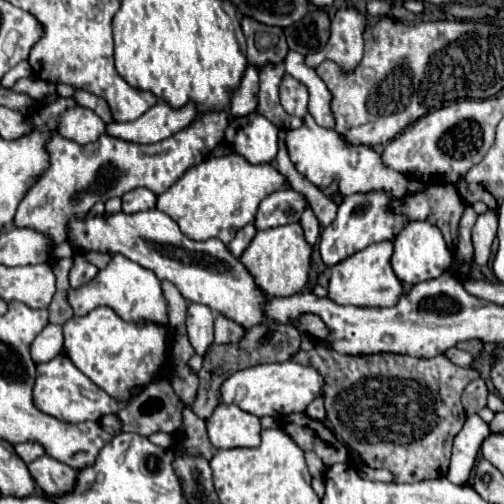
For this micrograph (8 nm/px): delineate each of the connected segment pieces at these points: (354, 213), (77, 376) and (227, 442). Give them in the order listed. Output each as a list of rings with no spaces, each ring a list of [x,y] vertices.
[[[382,190],[344,196],[344,202],[338,206],[336,220],[326,226],[320,236],[320,254],[324,264],[334,266],[352,256],[354,252],[366,248],[368,244],[396,238],[396,234],[408,224],[408,220],[400,218],[400,214],[392,214],[392,210],[388,210],[388,202],[392,202],[392,198],[388,198],[388,194],[384,194]]]
[[[58,354],[50,362],[38,364],[38,378],[36,378],[36,386],[34,386],[34,402],[42,412],[46,412],[46,414],[50,414],[62,422],[86,422],[86,420],[98,422],[104,414],[112,414],[112,412],[128,406],[128,402],[132,402],[142,390],[144,390],[142,386],[132,388],[130,398],[126,402],[120,402],[120,400],[112,398],[110,394],[106,394],[102,388],[98,388],[86,374],[82,374],[68,356]]]
[[[220,404],[206,420],[210,442],[220,448],[256,448],[260,444],[260,420],[236,404]]]

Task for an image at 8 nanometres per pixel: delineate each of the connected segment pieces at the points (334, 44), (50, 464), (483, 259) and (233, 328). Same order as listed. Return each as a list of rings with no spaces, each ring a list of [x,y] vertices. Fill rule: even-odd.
[[[354,6],[338,10],[332,20],[330,40],[320,52],[310,54],[306,58],[308,66],[316,68],[322,60],[334,60],[344,70],[354,70],[362,60],[364,52],[364,38],[362,38],[364,28],[366,28],[366,16],[358,12]]]
[[[42,456],[38,460],[34,460],[32,464],[28,464],[28,470],[32,474],[32,478],[36,480],[38,488],[42,492],[46,492],[48,496],[64,496],[68,494],[68,490],[72,490],[72,486],[76,484],[76,470],[50,458],[50,456]]]
[[[486,210],[484,214],[478,216],[478,222],[472,230],[472,242],[474,242],[474,262],[484,266],[490,258],[490,244],[496,238],[498,230],[498,216],[496,210]]]
[[[216,316],[216,322],[214,322],[214,332],[216,332],[216,338],[214,342],[216,344],[230,344],[230,342],[240,342],[240,338],[244,338],[244,328],[238,326],[236,322],[224,318],[224,316]]]

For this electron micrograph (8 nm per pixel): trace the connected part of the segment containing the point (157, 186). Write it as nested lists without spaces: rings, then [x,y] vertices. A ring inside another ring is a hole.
[[[214,110],[202,114],[188,128],[176,132],[172,138],[156,144],[132,144],[110,134],[102,134],[96,142],[88,144],[88,150],[72,140],[54,136],[48,142],[50,166],[28,190],[14,216],[14,226],[28,226],[38,232],[46,232],[56,244],[68,238],[68,222],[82,218],[96,202],[110,198],[122,198],[134,188],[148,188],[154,194],[166,192],[190,166],[200,164],[210,152],[224,142],[224,130],[232,114],[228,110]]]

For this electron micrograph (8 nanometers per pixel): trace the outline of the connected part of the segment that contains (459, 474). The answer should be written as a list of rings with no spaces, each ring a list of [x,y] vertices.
[[[478,414],[468,416],[466,424],[454,438],[452,460],[450,460],[450,470],[448,470],[448,480],[452,484],[462,486],[468,482],[470,472],[476,464],[480,446],[484,438],[488,438],[488,434],[490,434],[490,428]]]

